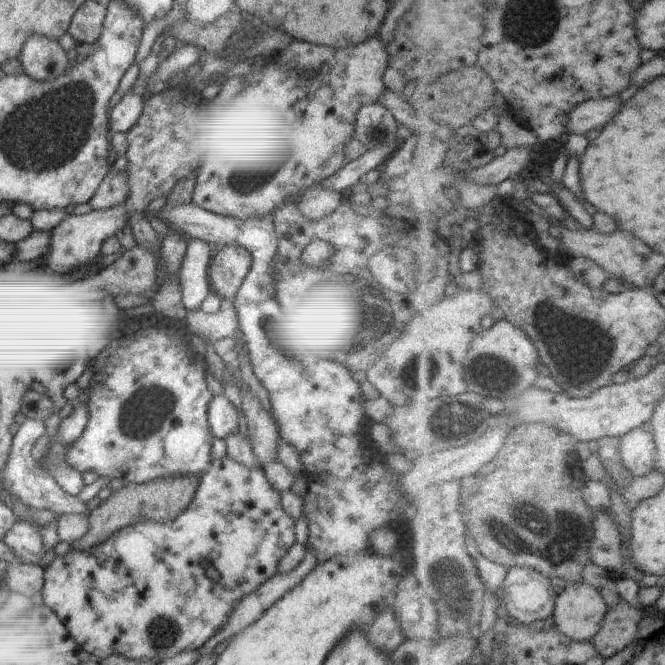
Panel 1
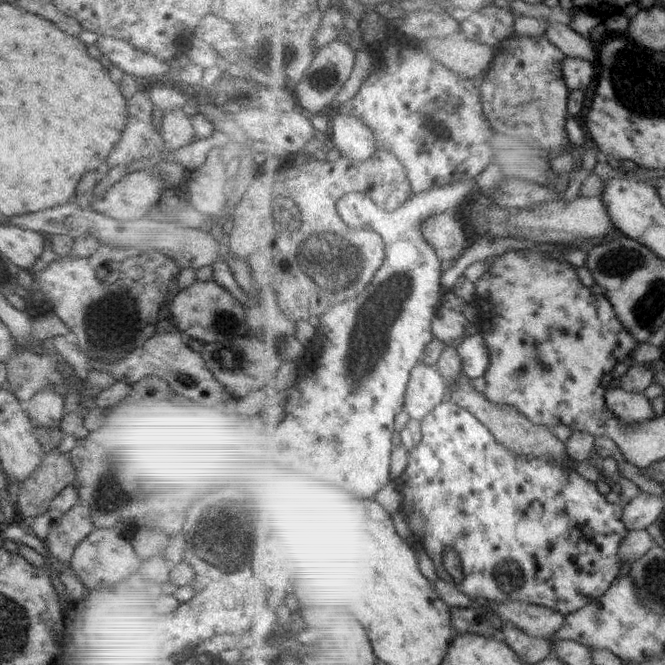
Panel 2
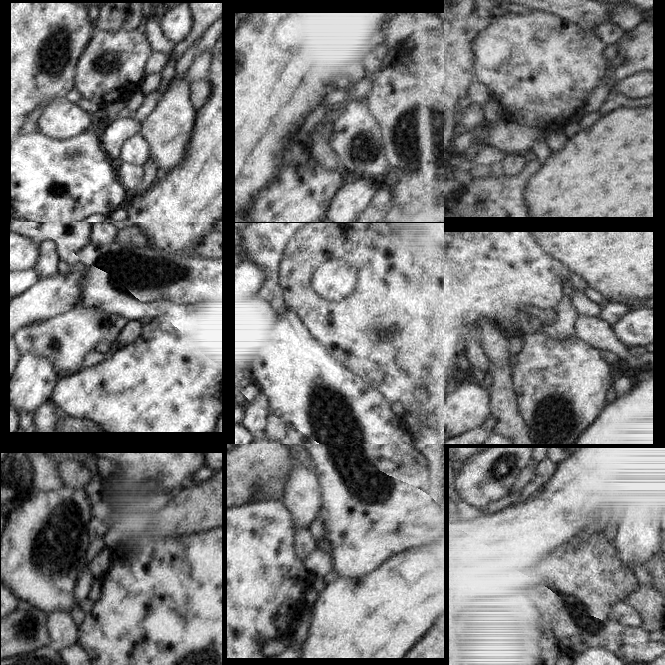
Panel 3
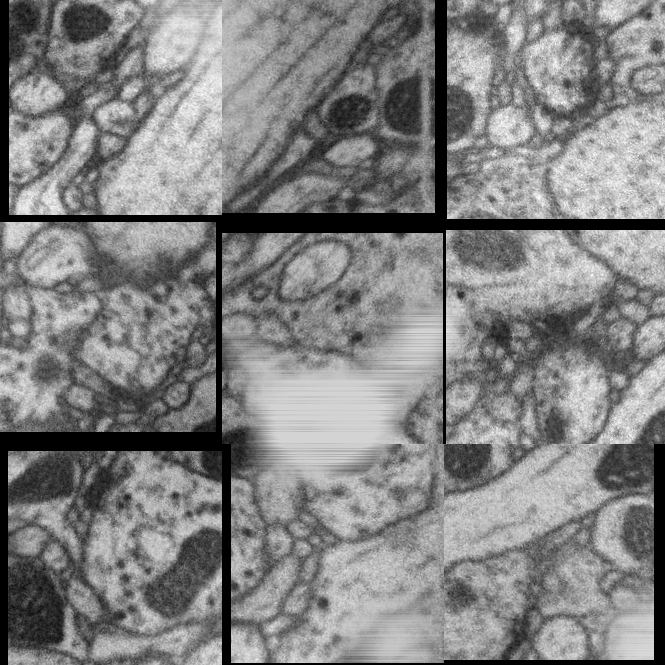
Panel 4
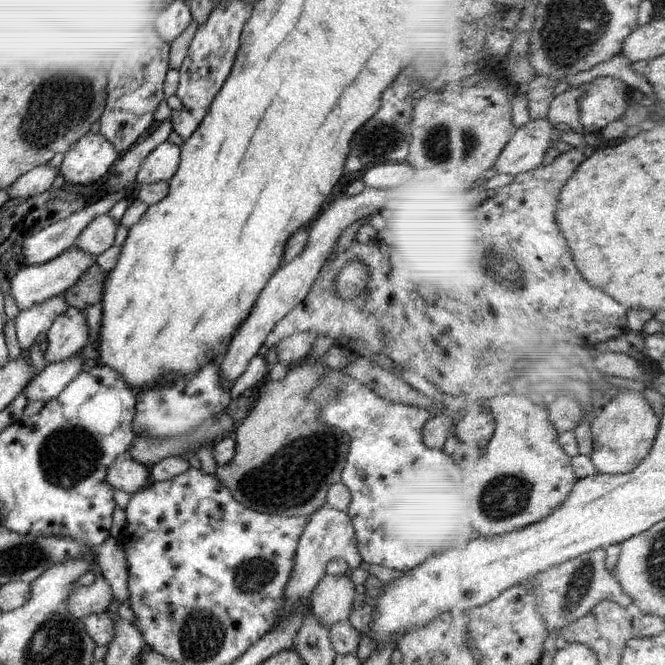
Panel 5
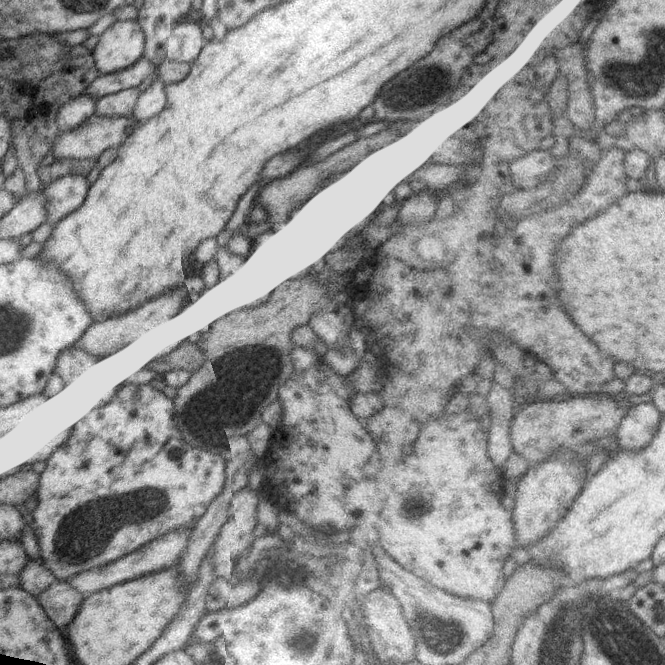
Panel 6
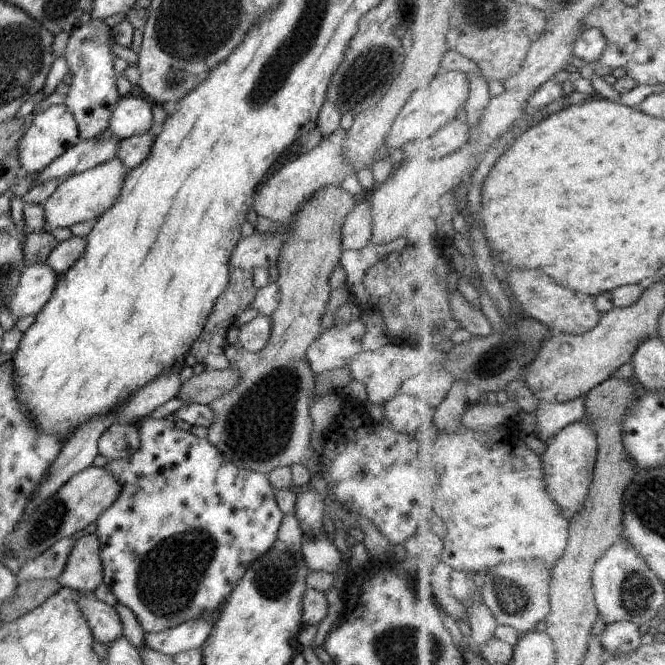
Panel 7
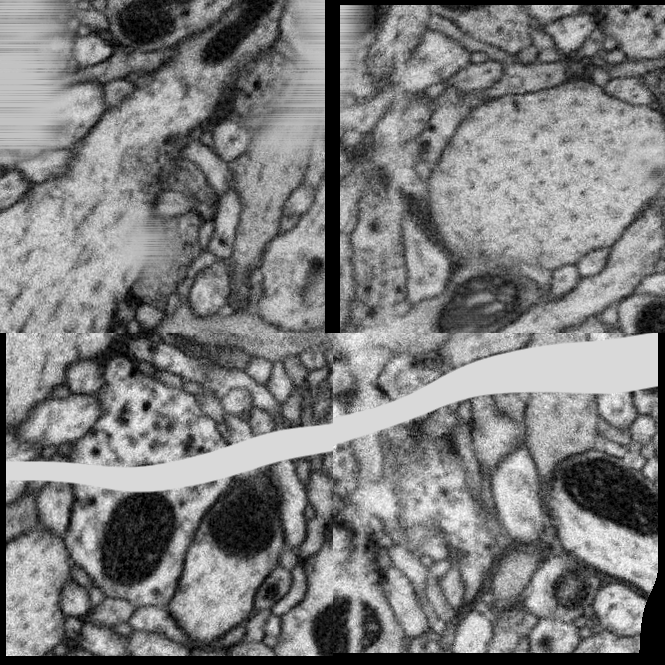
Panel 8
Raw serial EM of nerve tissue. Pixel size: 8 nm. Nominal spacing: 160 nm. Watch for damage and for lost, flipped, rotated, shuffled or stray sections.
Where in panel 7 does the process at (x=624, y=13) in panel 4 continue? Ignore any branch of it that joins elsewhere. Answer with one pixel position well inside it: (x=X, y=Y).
(x=593, y=43)

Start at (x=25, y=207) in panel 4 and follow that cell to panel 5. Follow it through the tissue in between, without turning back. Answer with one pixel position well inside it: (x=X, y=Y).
(x=30, y=323)

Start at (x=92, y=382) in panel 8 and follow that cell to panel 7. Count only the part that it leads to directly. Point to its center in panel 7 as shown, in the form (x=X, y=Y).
(x=119, y=441)

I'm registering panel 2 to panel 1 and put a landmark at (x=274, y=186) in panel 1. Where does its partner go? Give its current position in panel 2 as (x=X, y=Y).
(x=414, y=141)

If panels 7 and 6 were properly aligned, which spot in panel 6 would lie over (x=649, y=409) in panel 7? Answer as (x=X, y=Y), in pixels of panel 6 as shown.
(x=624, y=499)

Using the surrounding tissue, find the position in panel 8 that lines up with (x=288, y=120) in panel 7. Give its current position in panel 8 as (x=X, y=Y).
(x=251, y=73)

